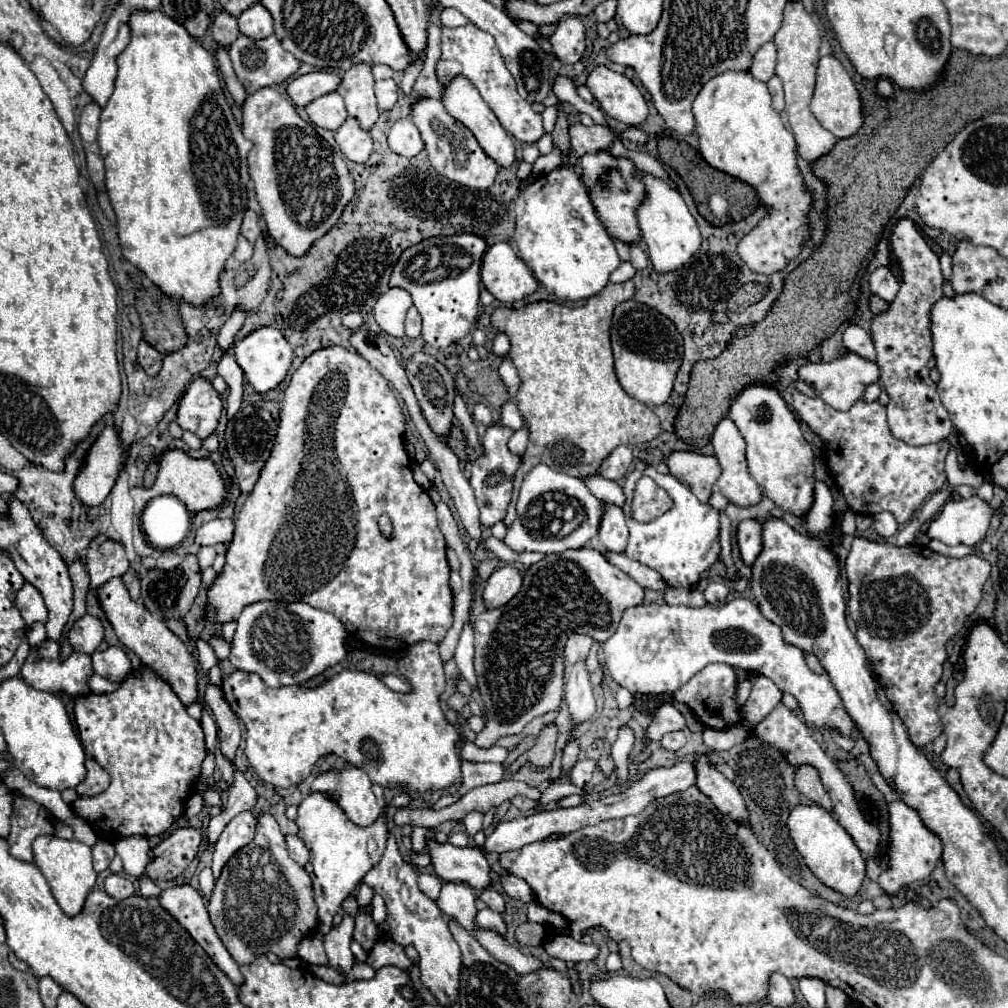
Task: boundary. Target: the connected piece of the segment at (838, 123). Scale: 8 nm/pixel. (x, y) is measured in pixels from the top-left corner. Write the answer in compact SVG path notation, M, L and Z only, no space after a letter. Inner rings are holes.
M833 55L821 57L821 61L819 61L817 87L815 87L815 95L813 95L813 101L811 101L811 113L837 139L851 137L863 123L859 91L857 91L853 79L849 77L849 73L843 69L843 65Z

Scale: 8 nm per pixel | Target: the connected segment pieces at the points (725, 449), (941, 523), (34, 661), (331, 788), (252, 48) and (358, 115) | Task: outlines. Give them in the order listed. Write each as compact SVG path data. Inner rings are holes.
M729 417L717 423L717 429L711 437L711 445L721 465L721 475L717 479L717 491L723 493L731 503L741 505L741 507L759 503L761 489L747 471L745 441Z
M969 497L969 499L961 499L959 503L957 501L951 501L943 507L943 511L929 523L929 529L927 529L927 535L931 539L939 539L943 541L945 545L979 545L983 539L985 539L985 533L989 529L989 521L991 521L991 515L993 515L993 509L989 505L989 501L981 499L981 497Z
M45 641L37 647L31 647L19 675L25 681L29 681L29 685L33 685L35 689L49 689L49 693L65 691L67 695L75 697L75 695L83 695L83 693L91 691L87 687L87 679L91 673L93 673L93 667L91 667L91 657L87 653L71 653L67 663L61 663L59 661L59 643Z
M343 767L343 769L325 771L325 773L317 775L317 779L311 783L311 791L325 793L359 827L367 827L373 821L377 821L377 817L381 815L381 811L386 806L383 788L371 783L369 777L367 777L367 773L361 767Z
M239 35L239 39L229 45L229 57L231 57L233 69L239 77L239 81L245 85L247 93L255 93L261 87L271 87L275 83L283 83L291 75L295 75L297 69L301 67L301 63L281 47L281 43L275 35L271 35L267 39L261 39L261 41Z
M359 63L353 65L349 71L345 71L337 93L343 95L347 113L359 121L361 129L371 131L371 127L379 119L379 109L373 93L371 67L367 63Z

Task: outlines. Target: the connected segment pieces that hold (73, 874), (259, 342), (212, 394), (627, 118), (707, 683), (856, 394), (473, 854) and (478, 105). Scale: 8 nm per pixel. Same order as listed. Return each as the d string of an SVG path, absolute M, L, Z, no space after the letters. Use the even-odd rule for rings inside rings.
M41 835L33 841L33 855L35 855L35 865L47 879L51 893L57 899L61 911L67 917L75 917L83 909L85 899L95 887L95 879L97 879L97 873L91 865L91 849L79 841L59 839L55 835Z
M259 327L253 333L249 333L243 339L235 341L233 347L233 355L239 363L239 367L243 369L247 381L253 385L253 389L257 393L267 393L271 389L275 389L287 375L289 367L291 367L291 359L293 359L293 349L289 347L289 343L285 341L285 337L281 335L279 329L275 327Z
M195 377L179 399L177 423L181 425L181 429L195 433L199 439L205 439L217 429L221 411L221 395L209 381Z
M601 65L589 73L585 85L611 119L625 125L643 125L647 121L647 103L641 91L625 75Z
M721 663L707 665L701 673L689 679L681 689L677 689L677 693L673 693L673 699L677 703L689 705L689 709L699 717L699 721L711 729L725 731L743 719L741 707L737 703L737 677L733 667L729 665L721 665Z
M855 353L841 355L829 363L817 361L817 363L805 363L799 367L799 377L815 389L815 393L833 409L837 411L847 411L851 405L863 397L863 391L869 383L875 383L879 379L879 365L873 361L867 361Z
M427 839L427 849L437 877L453 883L467 883L475 889L485 889L491 881L491 871L485 855L473 847L455 847Z
M455 77L451 81L449 87L445 87L445 93L443 93L443 105L445 109L449 111L451 117L455 117L459 123L463 123L473 135L475 139L479 141L481 149L493 157L493 161L501 167L501 169L509 169L509 165L515 163L515 145L513 145L513 137L501 127L499 119L495 117L495 113L489 109L489 105L481 99L479 91L465 79L465 77Z

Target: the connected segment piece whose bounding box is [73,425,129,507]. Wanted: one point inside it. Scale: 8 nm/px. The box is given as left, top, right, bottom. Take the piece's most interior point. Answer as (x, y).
(105, 461)

